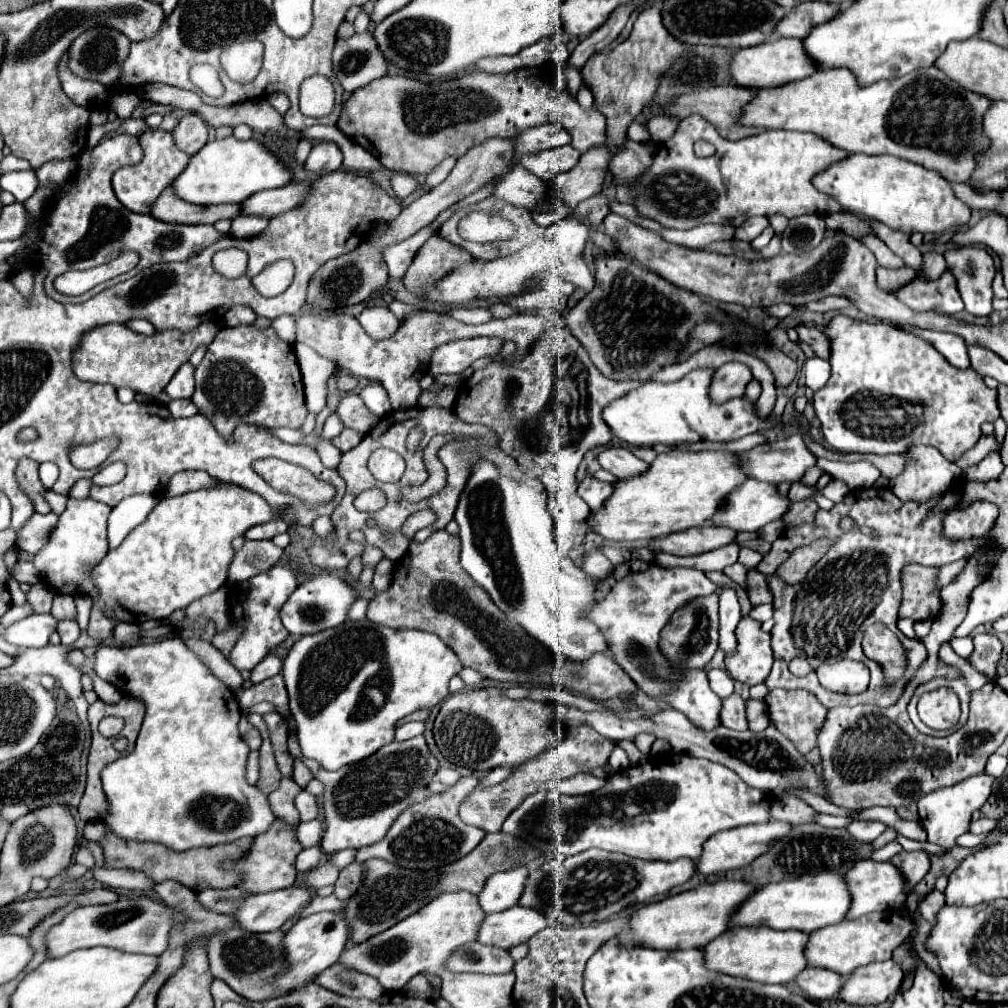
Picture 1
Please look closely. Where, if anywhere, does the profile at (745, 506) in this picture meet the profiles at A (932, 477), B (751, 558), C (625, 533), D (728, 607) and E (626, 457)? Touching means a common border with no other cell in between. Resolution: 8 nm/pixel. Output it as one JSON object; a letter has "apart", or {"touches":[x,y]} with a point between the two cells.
{"A":"apart","B":"apart","C":{"touches":[727,498]},"D":"apart","E":"apart"}

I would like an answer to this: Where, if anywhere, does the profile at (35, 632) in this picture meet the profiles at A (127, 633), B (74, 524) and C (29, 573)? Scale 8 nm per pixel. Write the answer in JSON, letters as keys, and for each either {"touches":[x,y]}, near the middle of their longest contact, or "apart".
{"A":"apart","B":"apart","C":"apart"}

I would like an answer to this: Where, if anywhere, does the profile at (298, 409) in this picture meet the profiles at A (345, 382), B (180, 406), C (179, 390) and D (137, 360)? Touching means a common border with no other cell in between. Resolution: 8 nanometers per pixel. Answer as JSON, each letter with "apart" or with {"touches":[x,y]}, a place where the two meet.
{"A":"apart","B":{"touches":[194,404]},"C":{"touches":[194,383]},"D":{"touches":[215,336]}}

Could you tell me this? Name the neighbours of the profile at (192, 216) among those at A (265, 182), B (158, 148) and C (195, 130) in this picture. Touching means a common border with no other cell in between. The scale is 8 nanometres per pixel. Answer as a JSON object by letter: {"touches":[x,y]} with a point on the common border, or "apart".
{"A":{"touches":[200,204]},"B":{"touches":[157,197]},"C":"apart"}

